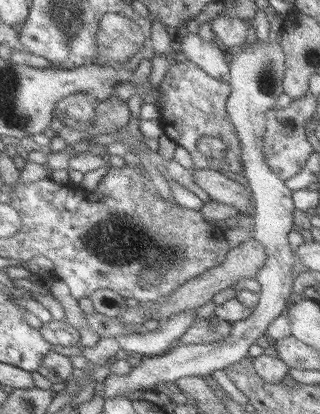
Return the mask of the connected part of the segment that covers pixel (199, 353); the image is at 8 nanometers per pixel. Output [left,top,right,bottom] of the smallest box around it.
[103,40,294,398]

